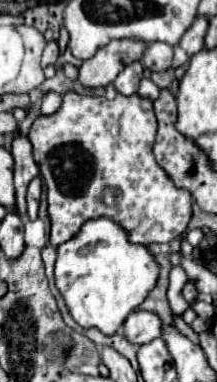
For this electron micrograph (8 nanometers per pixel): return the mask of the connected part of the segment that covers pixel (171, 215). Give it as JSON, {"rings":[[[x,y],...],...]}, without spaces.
{"rings":[[[68,92],[62,96],[62,106],[56,114],[38,116],[34,120],[28,138],[32,142],[32,154],[48,190],[52,246],[60,246],[64,240],[70,240],[86,220],[102,216],[120,224],[134,244],[172,242],[182,238],[192,216],[192,196],[186,188],[178,188],[172,178],[156,164],[152,152],[156,130],[158,122],[154,104],[150,98],[142,98],[138,94],[118,94],[114,100],[108,100],[104,96]]]}

